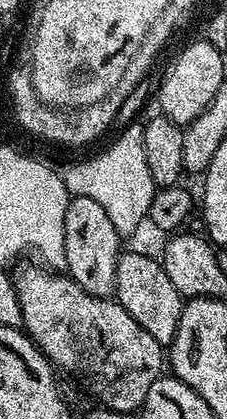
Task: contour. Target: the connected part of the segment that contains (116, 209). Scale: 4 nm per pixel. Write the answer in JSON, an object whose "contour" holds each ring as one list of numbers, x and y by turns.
{"contour":[[142,125,129,127,112,146,105,147,100,154,84,162,73,163,67,171,62,171,61,177,68,195,76,198,89,196,89,200,101,204,120,236,133,233,139,225,147,222,149,204,153,204,157,187,153,176,149,176,149,164,145,160]]}

